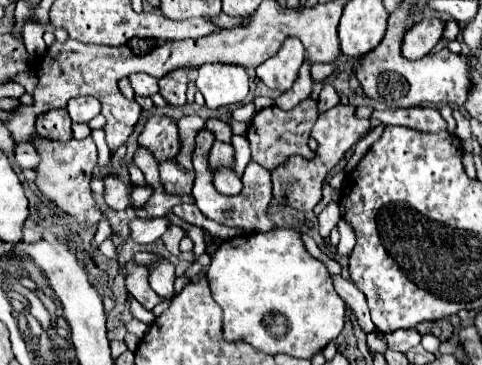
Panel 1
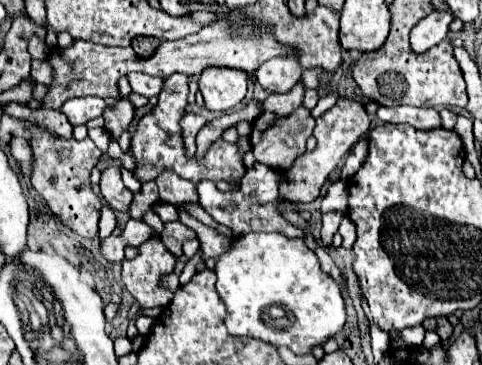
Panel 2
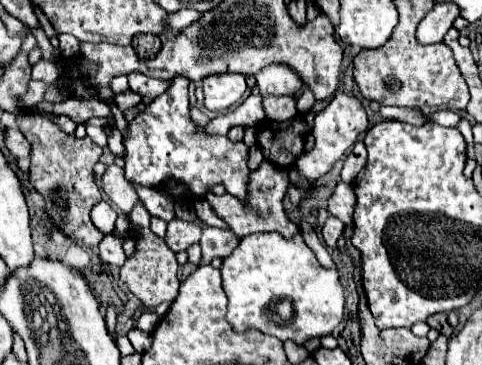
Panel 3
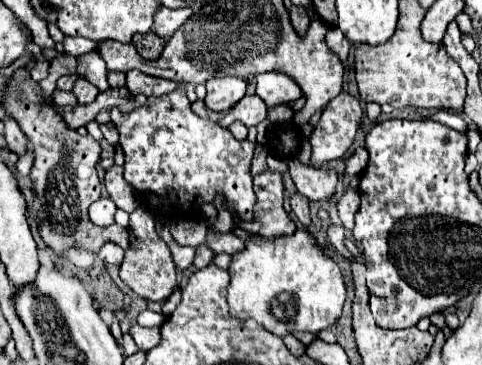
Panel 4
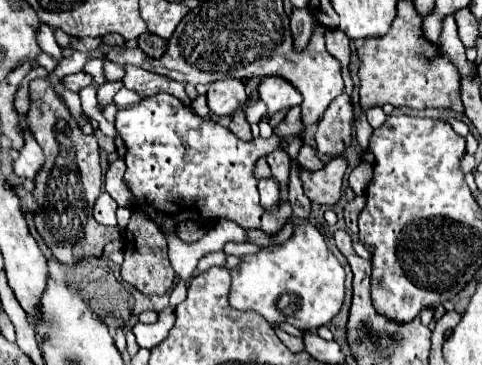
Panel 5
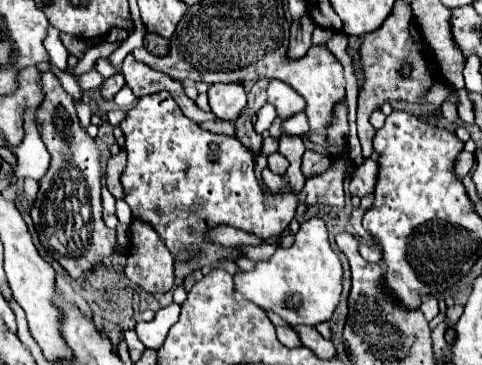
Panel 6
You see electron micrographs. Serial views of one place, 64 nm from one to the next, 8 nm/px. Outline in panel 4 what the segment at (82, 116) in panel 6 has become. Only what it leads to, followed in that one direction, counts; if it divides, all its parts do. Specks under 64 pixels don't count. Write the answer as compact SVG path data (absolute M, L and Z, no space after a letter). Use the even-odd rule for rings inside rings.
M58 88L53 92L51 101L60 106L75 107L77 104L77 99L71 91L64 91Z

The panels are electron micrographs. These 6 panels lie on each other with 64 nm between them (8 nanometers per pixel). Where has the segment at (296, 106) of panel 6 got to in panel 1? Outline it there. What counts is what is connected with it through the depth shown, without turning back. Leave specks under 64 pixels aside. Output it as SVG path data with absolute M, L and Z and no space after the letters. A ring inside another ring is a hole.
M288 38L276 56L268 58L256 68L256 76L272 90L286 92L292 88L298 70L304 62L304 48L300 40Z

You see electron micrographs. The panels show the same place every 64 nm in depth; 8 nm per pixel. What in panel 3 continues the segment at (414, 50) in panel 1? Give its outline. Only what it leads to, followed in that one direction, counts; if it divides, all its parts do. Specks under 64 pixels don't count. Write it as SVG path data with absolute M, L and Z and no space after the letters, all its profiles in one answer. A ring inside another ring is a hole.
M438 2L438 4L434 4L434 8L418 24L416 38L422 44L442 42L444 34L448 32L448 28L452 26L452 22L458 16L460 16L460 8L456 8L456 4L452 4L452 2Z

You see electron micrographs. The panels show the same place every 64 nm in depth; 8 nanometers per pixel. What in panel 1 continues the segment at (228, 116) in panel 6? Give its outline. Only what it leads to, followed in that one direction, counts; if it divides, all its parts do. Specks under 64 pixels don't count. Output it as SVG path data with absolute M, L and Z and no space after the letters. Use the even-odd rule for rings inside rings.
M204 64L198 68L196 86L208 108L238 104L248 94L246 68L232 64Z

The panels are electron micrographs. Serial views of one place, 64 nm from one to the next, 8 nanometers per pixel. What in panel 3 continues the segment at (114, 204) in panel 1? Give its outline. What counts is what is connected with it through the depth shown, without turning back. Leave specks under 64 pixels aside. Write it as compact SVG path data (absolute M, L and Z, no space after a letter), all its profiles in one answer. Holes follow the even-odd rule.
M116 164L108 166L108 170L104 172L102 190L114 206L136 206L138 204L136 190L124 178L124 170L118 168Z

